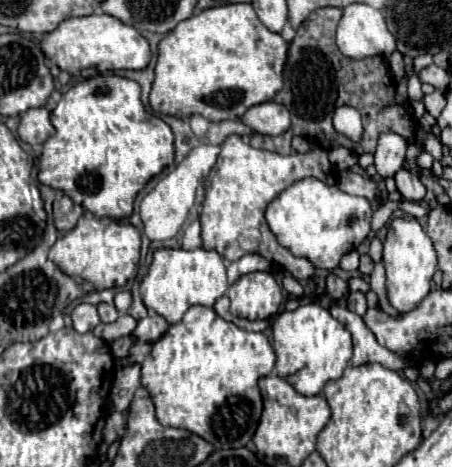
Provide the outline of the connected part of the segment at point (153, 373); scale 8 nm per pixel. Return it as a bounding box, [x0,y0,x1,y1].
[142,306,276,450]

